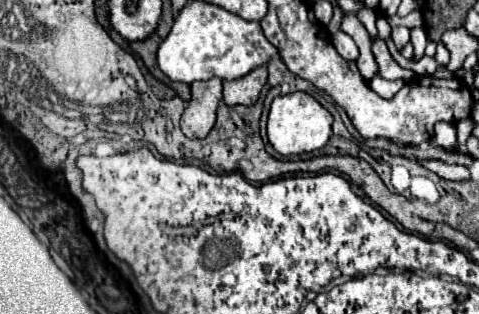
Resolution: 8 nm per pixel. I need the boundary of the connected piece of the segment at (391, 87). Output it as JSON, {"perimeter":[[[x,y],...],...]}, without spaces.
{"perimeter":[[[373,77],[371,79],[371,89],[383,97],[383,99],[391,99],[393,95],[397,95],[397,91],[405,85],[405,81],[387,81],[387,79],[381,79],[381,77]]]}

